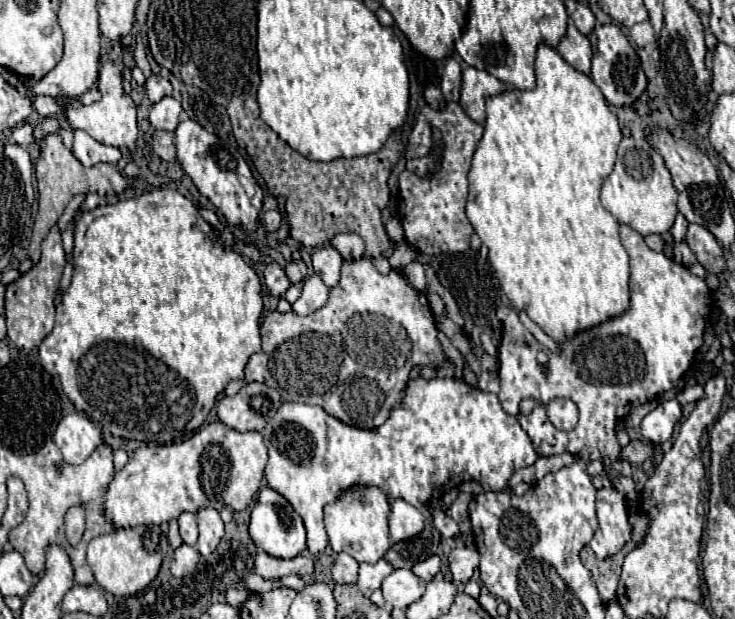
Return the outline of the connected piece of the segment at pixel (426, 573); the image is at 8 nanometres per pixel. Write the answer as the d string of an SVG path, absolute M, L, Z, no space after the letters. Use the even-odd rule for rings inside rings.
M432 555L432 557L428 557L426 561L416 563L412 568L412 572L416 573L416 575L418 575L420 579L424 579L424 581L432 581L438 571L440 571L440 559L438 559L438 555Z

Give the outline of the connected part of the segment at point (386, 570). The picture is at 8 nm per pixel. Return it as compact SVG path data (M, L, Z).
M380 559L378 563L370 565L370 563L360 563L360 571L358 571L358 589L362 591L364 597L370 597L380 585L382 579L388 577L392 573L392 565L386 559Z

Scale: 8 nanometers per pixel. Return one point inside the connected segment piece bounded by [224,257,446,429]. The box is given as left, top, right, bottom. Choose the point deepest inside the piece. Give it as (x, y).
(374, 329)

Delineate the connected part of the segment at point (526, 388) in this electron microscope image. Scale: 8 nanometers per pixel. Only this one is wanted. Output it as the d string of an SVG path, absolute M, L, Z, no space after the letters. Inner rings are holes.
M620 225L620 241L626 253L630 255L630 307L618 315L610 317L608 321L590 327L586 331L580 331L572 337L568 337L560 345L560 353L548 351L548 365L544 371L542 365L536 359L538 353L538 341L534 335L520 323L518 311L514 307L498 307L496 319L502 323L502 343L498 349L498 361L500 361L500 393L498 399L502 403L502 409L516 417L522 425L522 429L530 435L534 449L542 457L550 457L556 453L578 453L586 461L596 461L608 457L610 461L616 461L620 455L620 445L616 441L616 423L626 417L632 407L644 405L646 401L654 399L656 395L670 391L678 379L688 371L690 363L693 363L696 349L702 345L702 335L706 327L706 319L710 313L710 289L708 285L692 275L684 265L674 263L664 253L656 253L646 247L640 233L636 233L628 225ZM554 397L568 397L576 403L580 409L580 421L574 431L558 431L546 417L546 409L542 407ZM524 399L536 399L540 401L540 407L534 407L528 415L520 413L520 403Z

